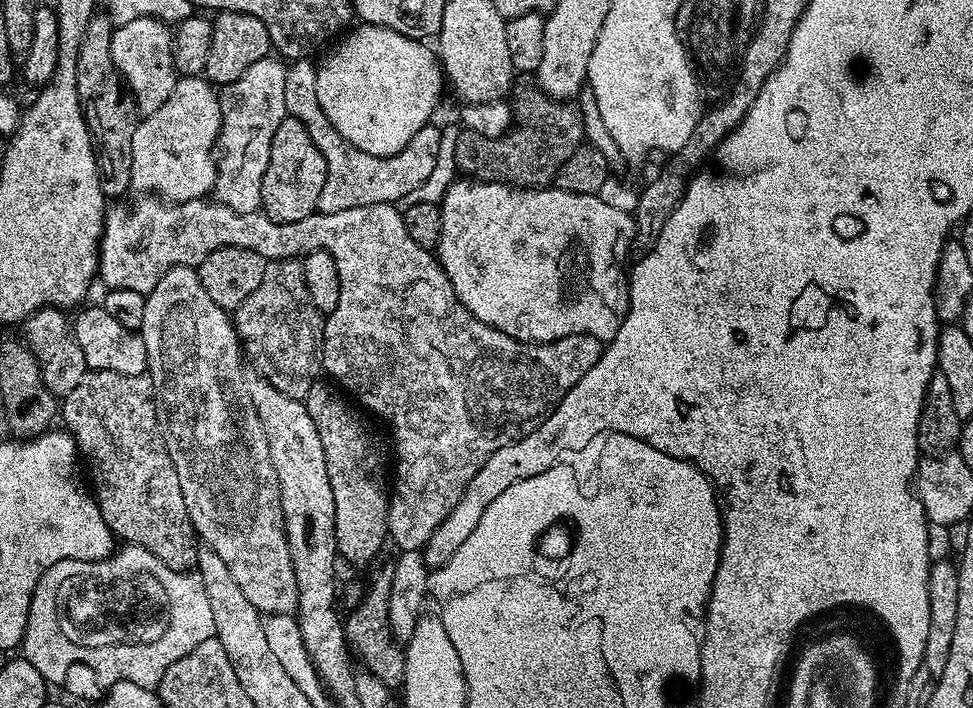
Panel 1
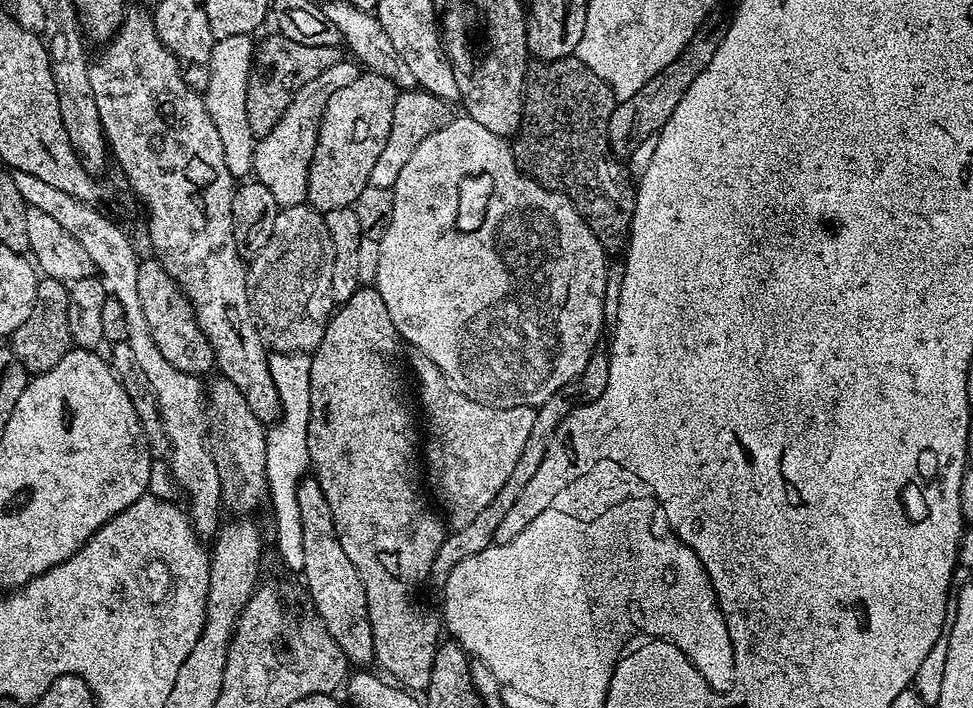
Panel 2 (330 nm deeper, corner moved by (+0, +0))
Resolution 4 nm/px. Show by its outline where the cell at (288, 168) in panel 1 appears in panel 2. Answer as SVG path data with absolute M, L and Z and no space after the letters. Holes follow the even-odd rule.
M361 71L350 86L330 94L316 126L316 145L308 166L307 203L323 214L339 208L351 208L358 194L369 185L370 170L390 138L394 102L398 89L377 72Z

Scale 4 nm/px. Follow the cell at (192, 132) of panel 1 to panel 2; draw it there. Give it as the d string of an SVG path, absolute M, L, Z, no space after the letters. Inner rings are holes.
M231 36L216 40L210 54L210 80L202 93L204 105L222 138L222 154L233 178L249 175L254 162L257 137L246 122L246 86L252 73L254 40L252 36Z

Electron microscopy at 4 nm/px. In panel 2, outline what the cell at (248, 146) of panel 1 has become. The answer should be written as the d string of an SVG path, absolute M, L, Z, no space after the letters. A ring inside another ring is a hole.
M342 58L334 66L330 66L330 70L322 70L322 74L314 78L314 82L306 82L306 86L298 90L286 112L278 118L274 130L257 139L252 172L255 179L262 186L266 186L266 190L270 190L270 195L280 208L298 206L307 201L308 166L314 154L316 126L320 115L324 112L330 94L342 90L342 86L350 86L350 82L354 82L354 78L358 78L361 71L361 65L348 58Z

